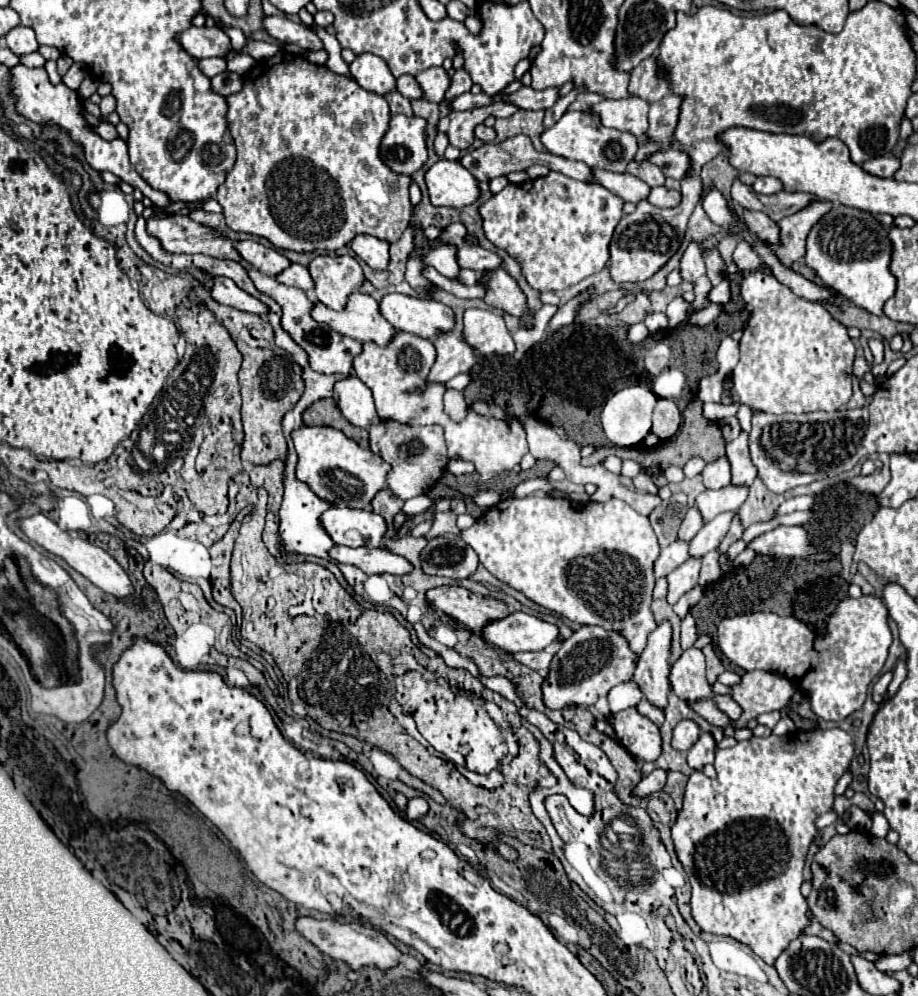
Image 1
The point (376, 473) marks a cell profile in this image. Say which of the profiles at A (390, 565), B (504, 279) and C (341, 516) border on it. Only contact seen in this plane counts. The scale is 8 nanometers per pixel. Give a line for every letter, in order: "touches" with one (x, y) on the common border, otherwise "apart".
A: apart
B: apart
C: touches (352, 507)

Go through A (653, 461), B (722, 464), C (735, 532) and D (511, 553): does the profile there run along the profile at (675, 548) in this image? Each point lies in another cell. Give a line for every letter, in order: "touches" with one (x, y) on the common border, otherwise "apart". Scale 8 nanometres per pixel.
A: apart
B: apart
C: apart
D: touches (654, 563)

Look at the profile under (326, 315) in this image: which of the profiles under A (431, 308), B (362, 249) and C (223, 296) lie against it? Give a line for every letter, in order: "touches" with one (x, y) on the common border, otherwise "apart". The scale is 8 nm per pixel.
A: touches (385, 317)
B: apart
C: apart

